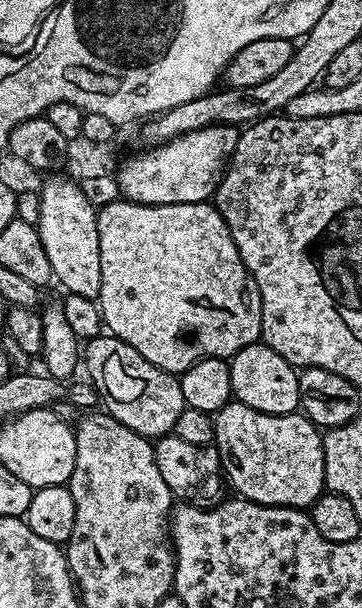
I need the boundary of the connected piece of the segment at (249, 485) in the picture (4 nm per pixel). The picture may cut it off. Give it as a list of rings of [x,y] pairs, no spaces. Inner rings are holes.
[[[233,398],[228,404],[224,404],[215,415],[212,417],[214,426],[214,436],[212,443],[217,449],[219,458],[221,459],[221,466],[223,469],[223,476],[226,481],[233,483],[233,488],[238,497],[253,500],[256,504],[275,504],[282,508],[299,508],[302,510],[312,509],[313,504],[317,501],[322,492],[326,491],[325,487],[325,463],[323,462],[323,436],[319,431],[317,425],[312,424],[304,414],[297,412],[288,412],[285,416],[276,416],[275,414],[267,414],[255,410],[251,406],[247,406],[241,400]]]

